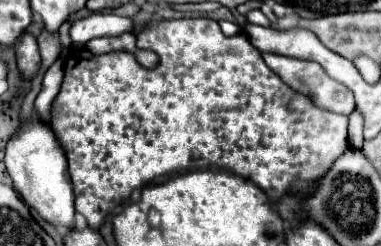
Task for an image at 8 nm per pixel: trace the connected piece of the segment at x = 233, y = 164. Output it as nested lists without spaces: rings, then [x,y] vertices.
[[[162,19],[162,21],[150,21],[148,27],[138,33],[136,47],[154,49],[160,57],[158,67],[154,67],[154,69],[142,67],[136,61],[136,57],[128,51],[92,55],[92,51],[88,51],[86,47],[72,49],[64,61],[64,83],[62,83],[62,89],[60,89],[60,93],[54,101],[54,109],[52,109],[52,131],[58,139],[58,143],[62,145],[68,165],[70,165],[70,177],[72,177],[74,195],[76,195],[76,211],[88,219],[88,225],[92,229],[100,229],[102,223],[106,221],[106,217],[112,213],[112,207],[128,200],[134,189],[148,185],[156,177],[162,177],[162,175],[174,173],[174,171],[182,171],[182,169],[194,171],[194,169],[206,169],[210,165],[228,167],[232,173],[246,175],[246,179],[254,181],[272,201],[276,201],[282,193],[288,193],[288,191],[308,195],[314,189],[316,181],[334,163],[334,159],[340,157],[342,151],[348,147],[348,117],[318,109],[316,105],[310,103],[310,99],[306,99],[304,95],[292,91],[286,83],[282,83],[282,79],[276,77],[270,67],[266,67],[262,53],[250,43],[248,35],[244,35],[244,33],[226,37],[222,33],[218,21],[214,21],[214,19]]]

